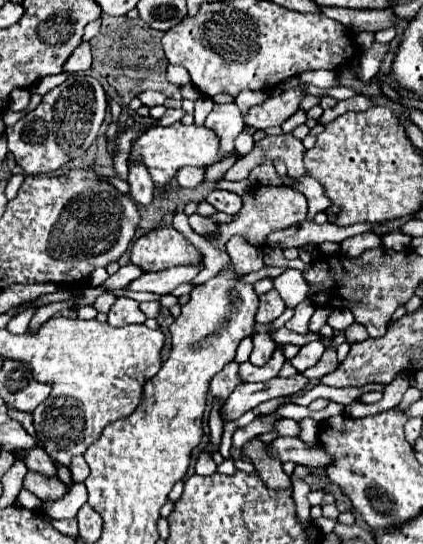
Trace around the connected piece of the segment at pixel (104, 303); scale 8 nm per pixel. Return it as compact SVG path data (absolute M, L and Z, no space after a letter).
M103 292L101 296L97 296L97 300L95 300L97 312L109 312L113 304L115 304L115 296L113 294L107 294L107 292Z

